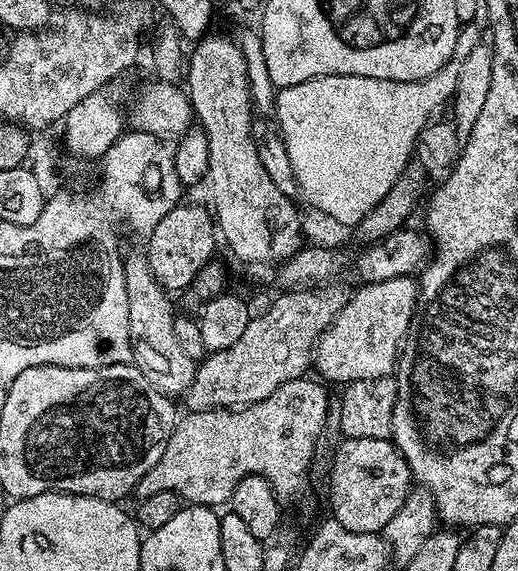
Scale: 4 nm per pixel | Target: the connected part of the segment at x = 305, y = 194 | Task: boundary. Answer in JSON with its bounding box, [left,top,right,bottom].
[275,23,478,227]

